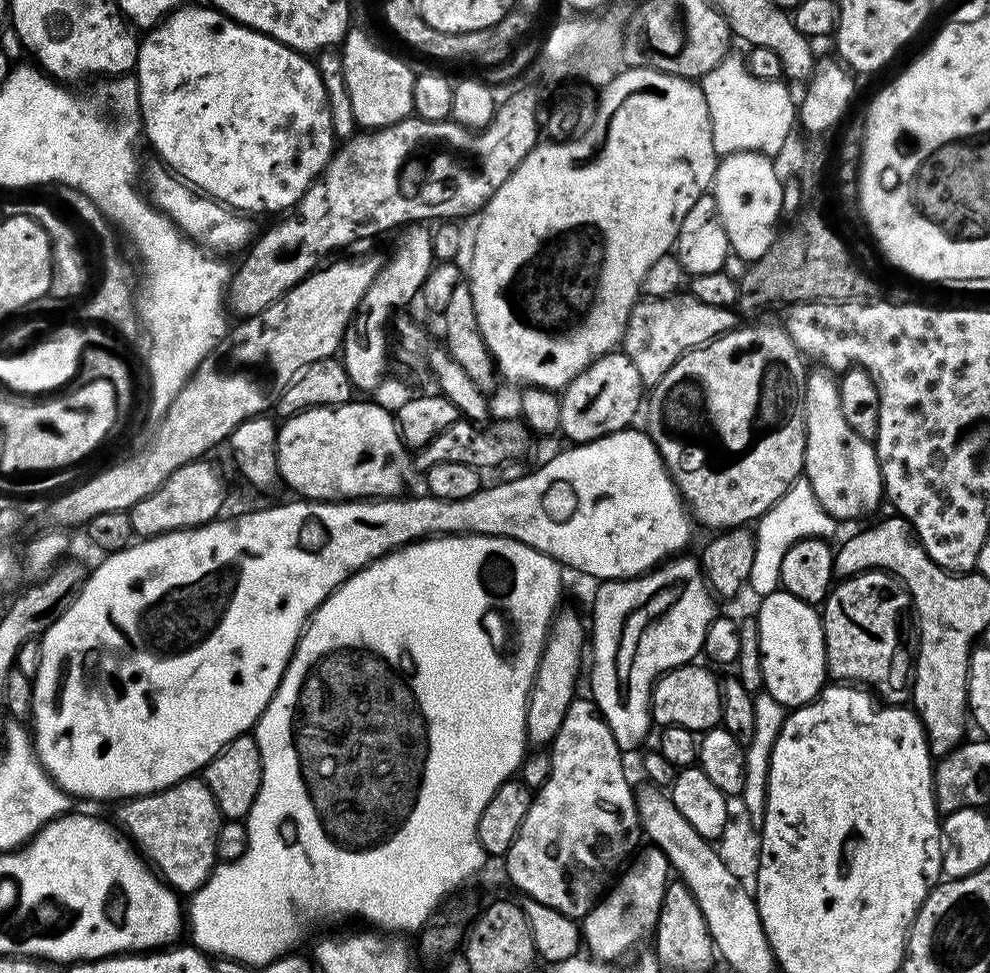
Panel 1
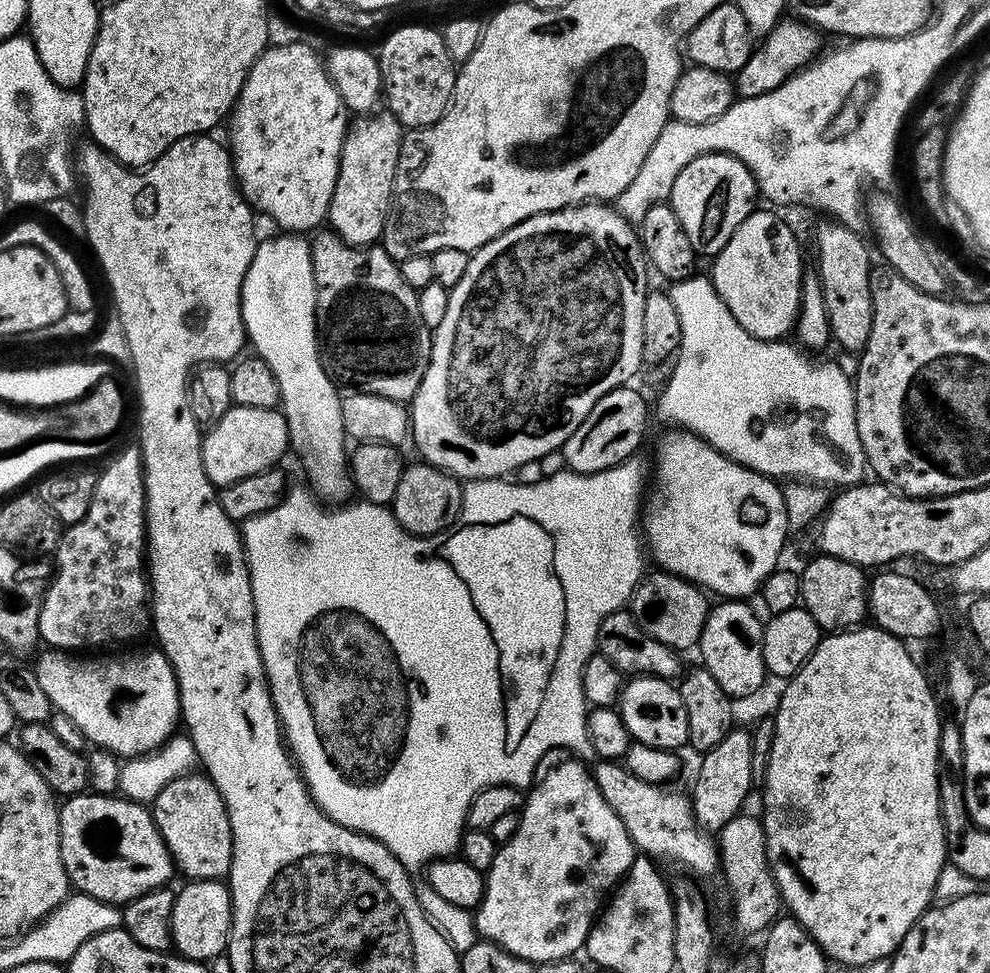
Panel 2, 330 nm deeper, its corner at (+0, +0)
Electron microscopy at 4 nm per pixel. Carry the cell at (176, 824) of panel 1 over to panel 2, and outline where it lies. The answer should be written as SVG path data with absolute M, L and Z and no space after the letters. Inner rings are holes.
M116 794L88 795L73 795L60 804L62 862L71 887L115 906L163 889L174 873L174 861L151 811Z

